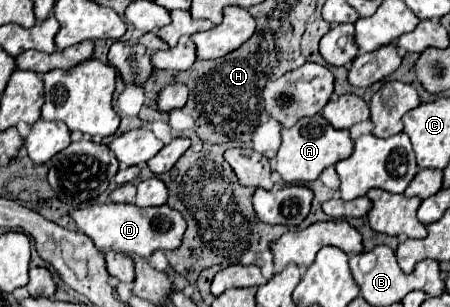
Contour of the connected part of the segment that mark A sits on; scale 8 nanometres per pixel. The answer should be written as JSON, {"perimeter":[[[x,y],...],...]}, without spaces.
{"perimeter":[[[322,114],[300,118],[294,128],[282,128],[282,146],[276,154],[276,172],[282,176],[284,182],[310,182],[320,176],[326,166],[332,166],[344,158],[348,158],[354,150],[348,130],[336,130],[330,126]]]}

